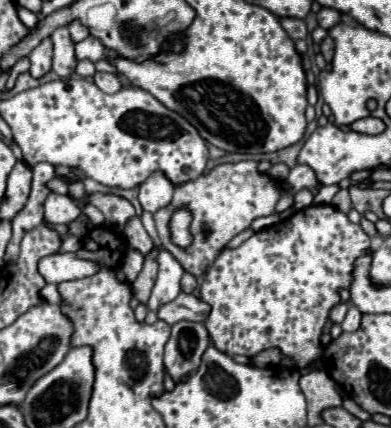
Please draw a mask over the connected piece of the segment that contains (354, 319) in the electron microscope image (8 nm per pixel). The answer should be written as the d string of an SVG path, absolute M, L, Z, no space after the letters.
M351 306L349 312L347 312L347 316L345 316L345 320L343 320L343 324L341 324L341 328L343 328L345 332L357 332L359 326L361 326L361 316L363 316L363 314L359 312L359 308Z

